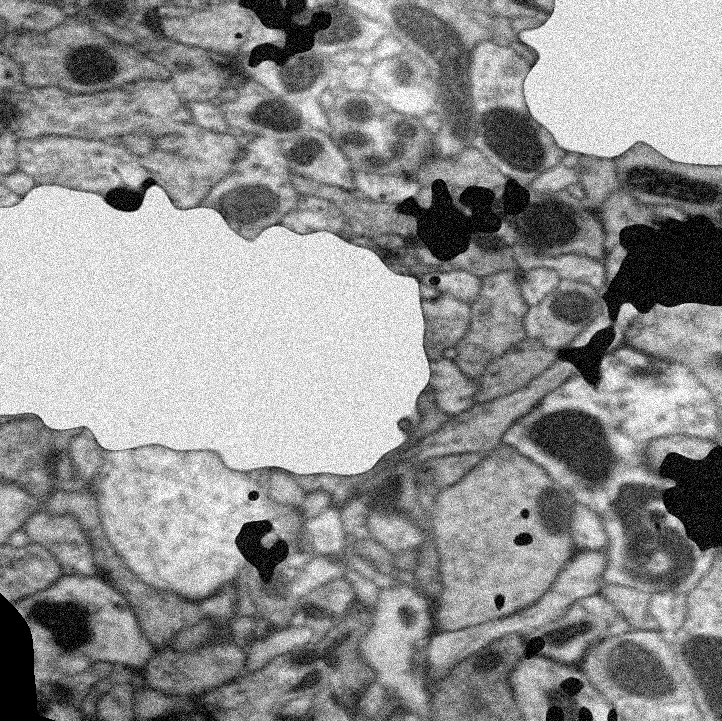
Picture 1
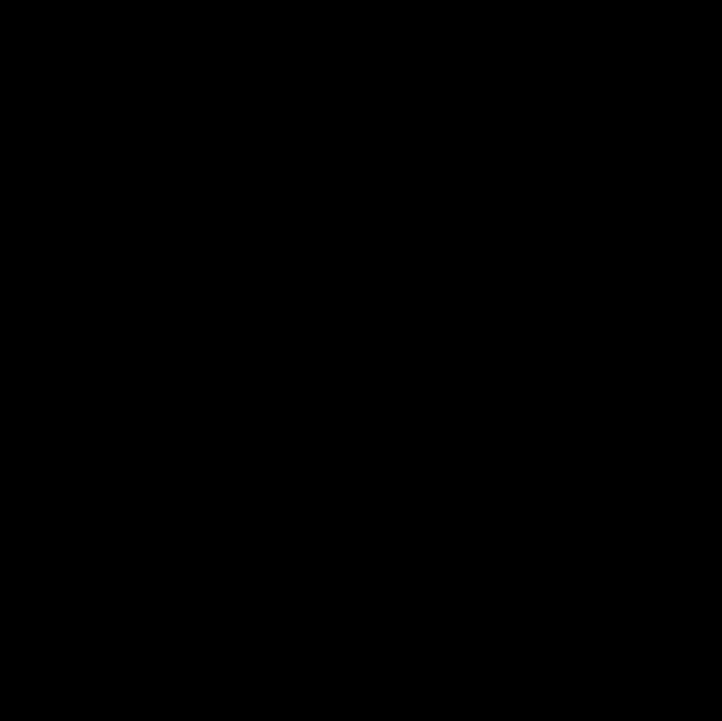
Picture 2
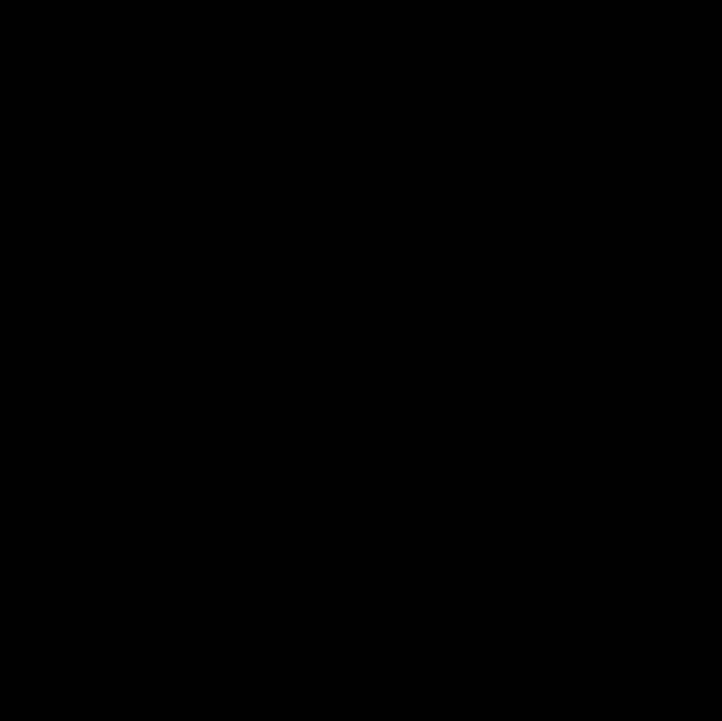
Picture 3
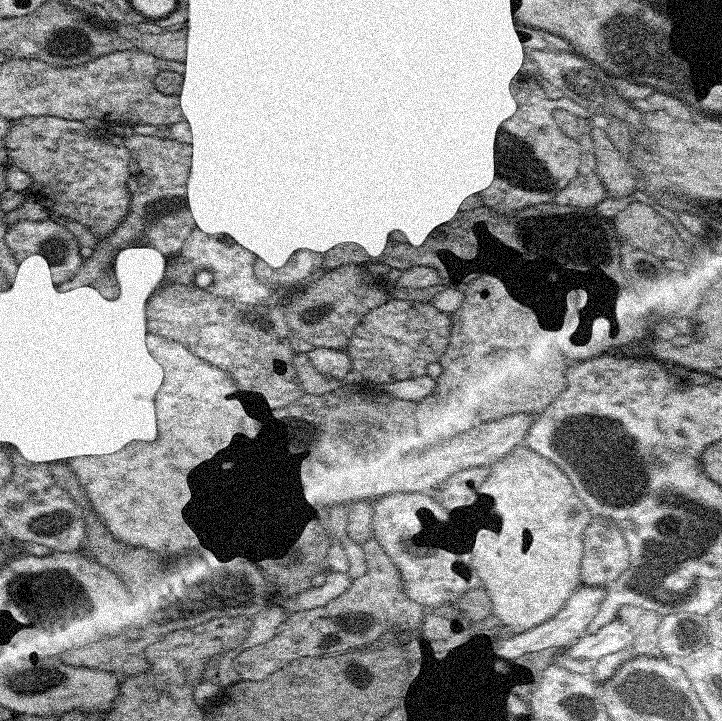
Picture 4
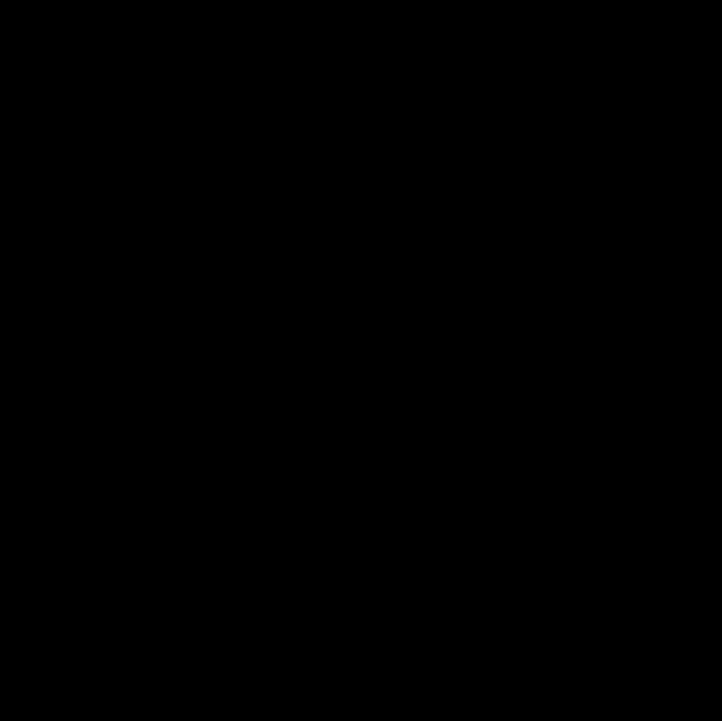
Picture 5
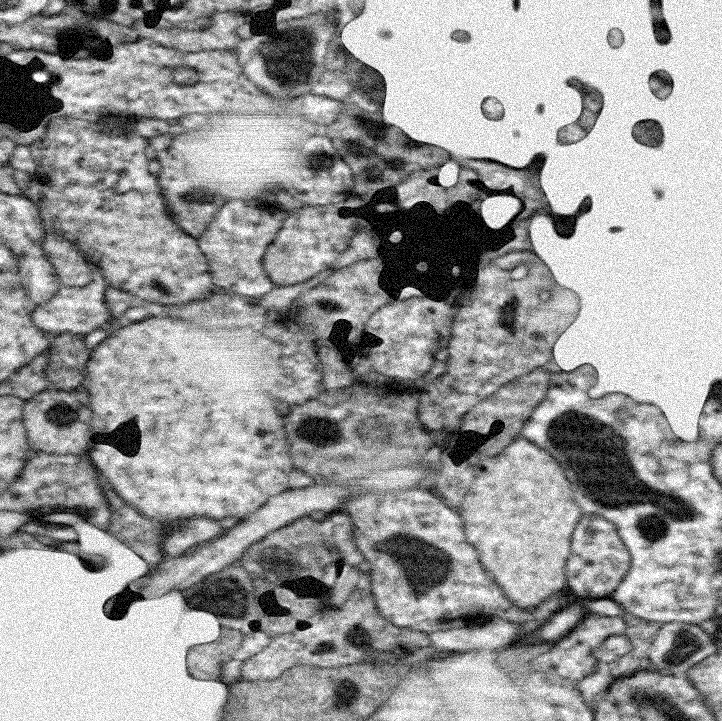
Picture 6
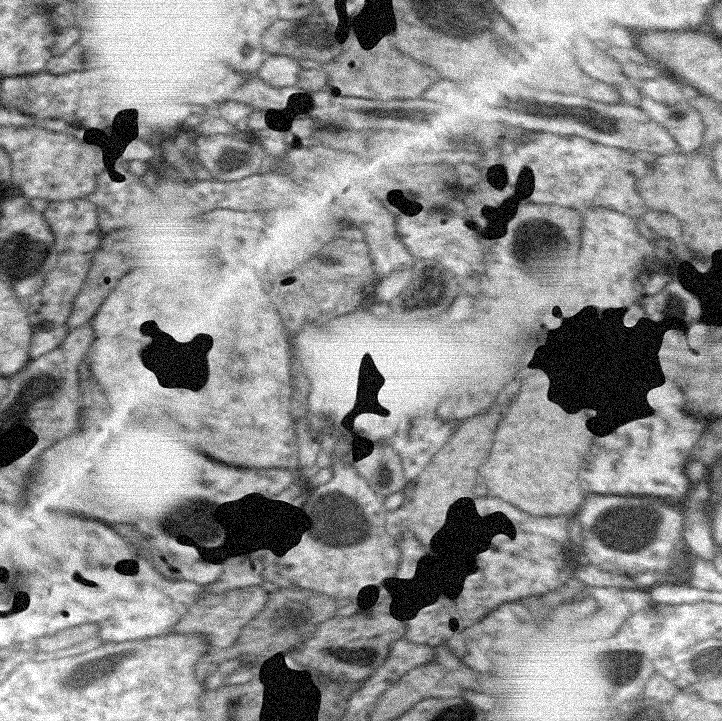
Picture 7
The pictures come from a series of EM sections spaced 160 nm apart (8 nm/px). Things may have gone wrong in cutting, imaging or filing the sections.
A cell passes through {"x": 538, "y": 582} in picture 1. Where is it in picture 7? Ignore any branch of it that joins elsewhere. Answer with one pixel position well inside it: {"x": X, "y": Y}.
{"x": 533, "y": 470}

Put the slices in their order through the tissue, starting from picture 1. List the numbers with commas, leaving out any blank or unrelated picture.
1, 4, 6, 7

